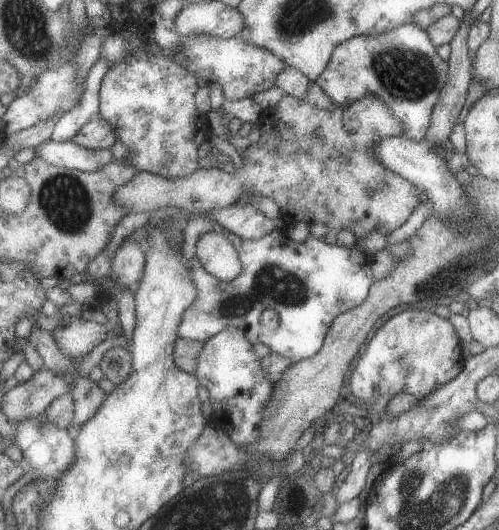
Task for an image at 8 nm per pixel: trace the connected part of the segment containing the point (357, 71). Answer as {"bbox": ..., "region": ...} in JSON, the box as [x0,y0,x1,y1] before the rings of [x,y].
{"bbox":[314,22,447,140],"region":[[[411,22],[377,36],[354,36],[343,41],[314,83],[337,106],[349,106],[369,94],[379,97],[400,121],[402,137],[423,140],[433,107],[447,80],[447,69],[446,61],[438,57],[428,36]]]}

